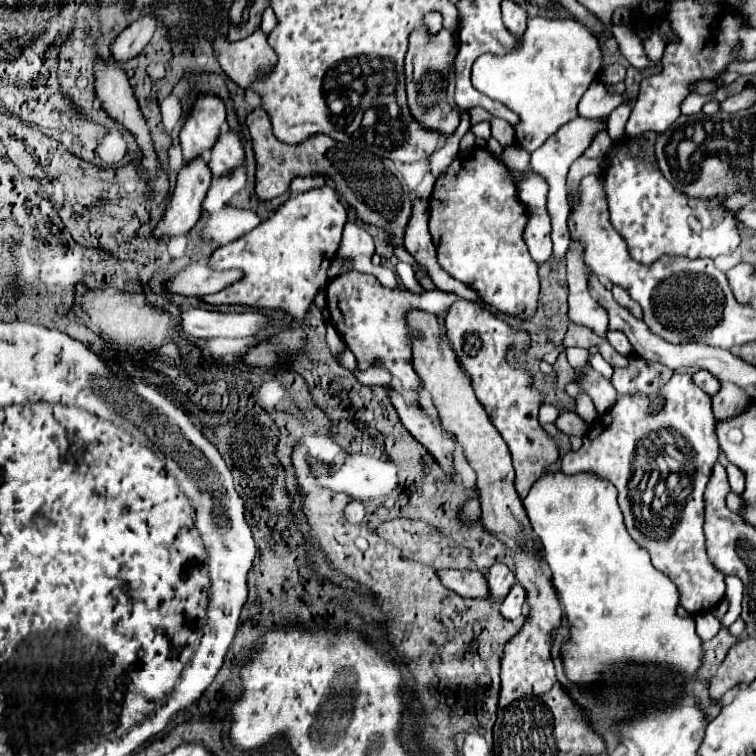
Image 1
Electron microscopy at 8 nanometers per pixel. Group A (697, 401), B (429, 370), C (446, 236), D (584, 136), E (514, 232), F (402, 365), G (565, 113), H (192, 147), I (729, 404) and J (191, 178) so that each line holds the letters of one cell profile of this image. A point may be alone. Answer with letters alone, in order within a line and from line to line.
A
B
C E
D
F
G
H
I
J

